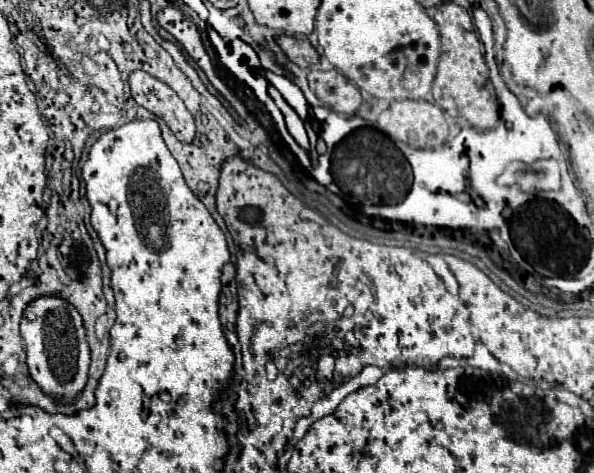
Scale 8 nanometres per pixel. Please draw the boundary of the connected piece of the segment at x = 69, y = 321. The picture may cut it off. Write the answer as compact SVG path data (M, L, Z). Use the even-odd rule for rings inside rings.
M37 298L23 314L21 336L31 380L57 404L73 404L87 384L89 370L89 346L77 310L61 298Z

